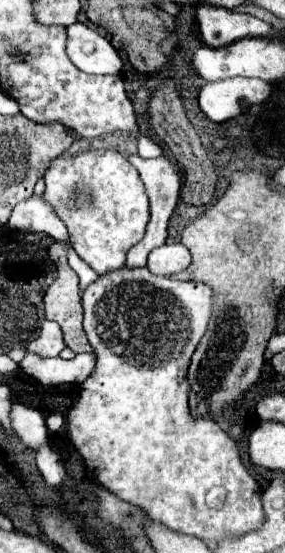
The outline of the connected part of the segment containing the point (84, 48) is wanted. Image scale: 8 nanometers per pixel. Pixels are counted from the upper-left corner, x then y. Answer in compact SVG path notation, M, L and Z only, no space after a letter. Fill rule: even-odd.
M83 23L67 27L67 55L83 73L119 75L121 71L121 59L113 45Z

